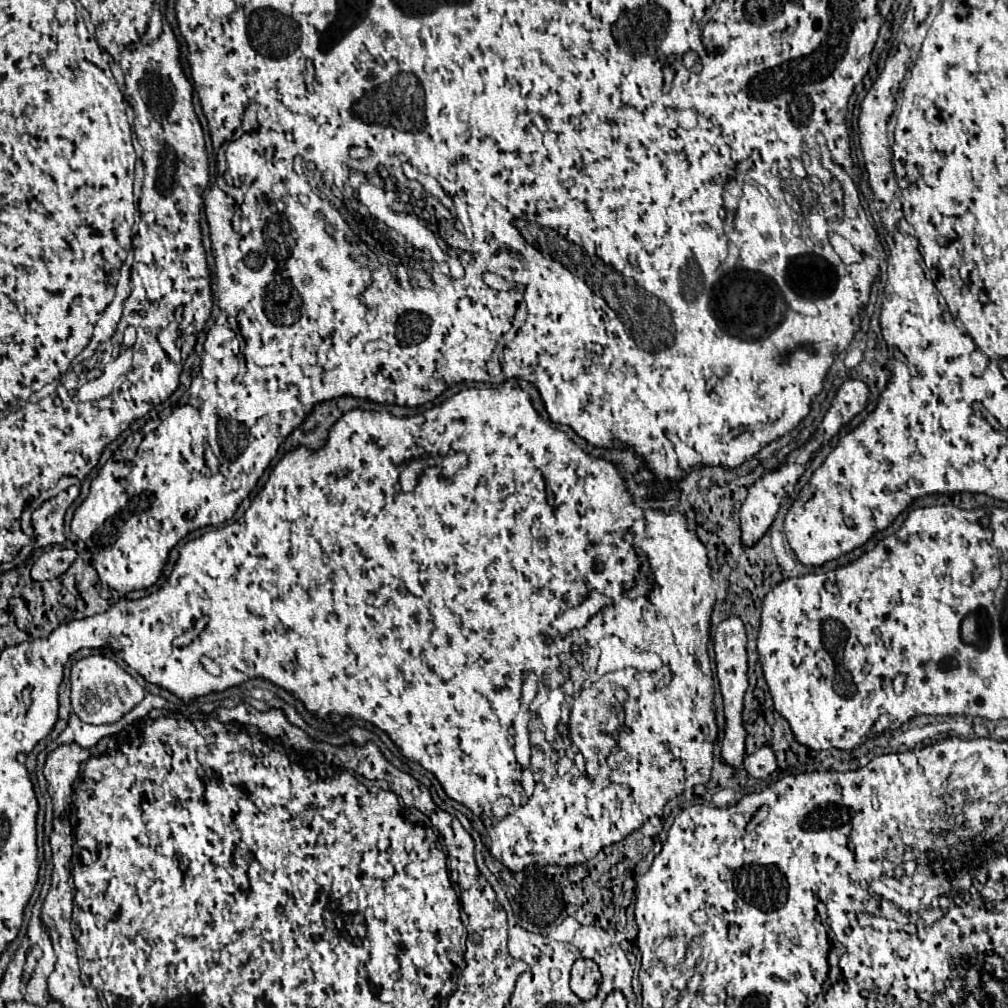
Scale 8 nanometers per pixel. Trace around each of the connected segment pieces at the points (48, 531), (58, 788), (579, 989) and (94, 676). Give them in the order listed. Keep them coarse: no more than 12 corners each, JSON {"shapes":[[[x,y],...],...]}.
{"shapes":[[[62,490],[32,512],[36,548],[64,542],[64,514],[78,490]],[[76,744],[48,754],[44,776],[56,806],[72,798],[72,784],[90,750]],[[576,960],[570,986],[580,1000],[598,992],[600,970],[592,960]],[[106,656],[70,670],[72,708],[86,724],[112,724],[144,688]]]}

